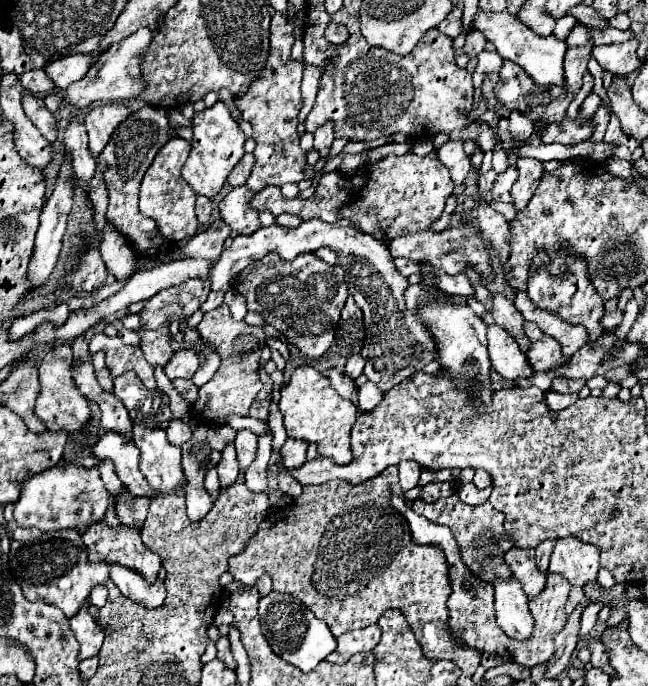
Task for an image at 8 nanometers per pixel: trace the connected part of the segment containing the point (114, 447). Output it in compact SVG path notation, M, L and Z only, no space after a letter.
M105 431L97 445L93 447L93 453L99 459L111 459L115 465L115 471L119 479L125 483L131 495L137 497L157 497L159 493L149 487L147 479L143 477L139 469L139 449L133 441L125 441L119 433Z

